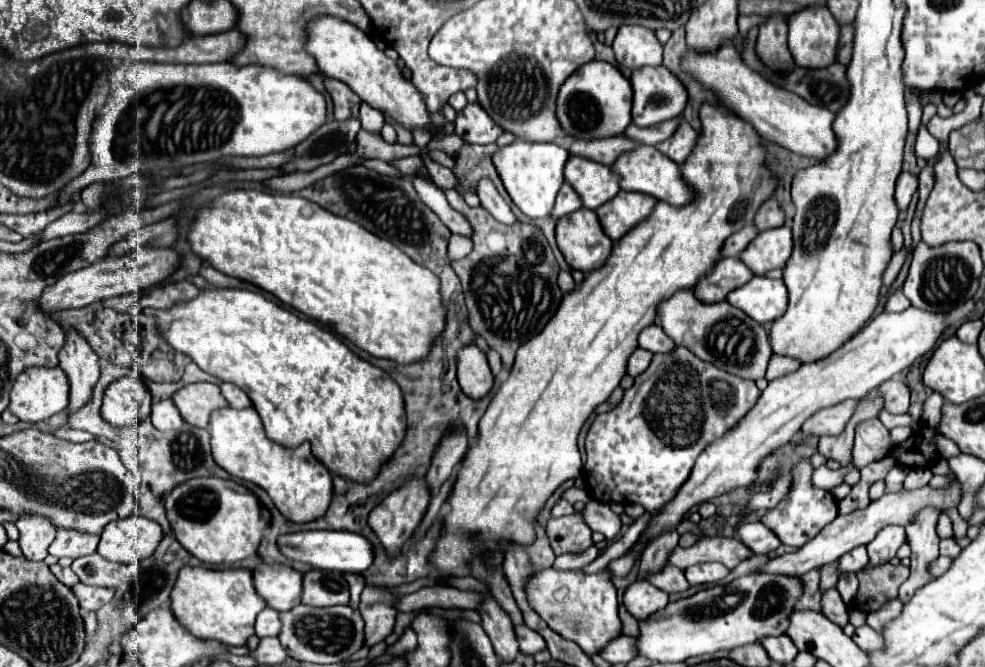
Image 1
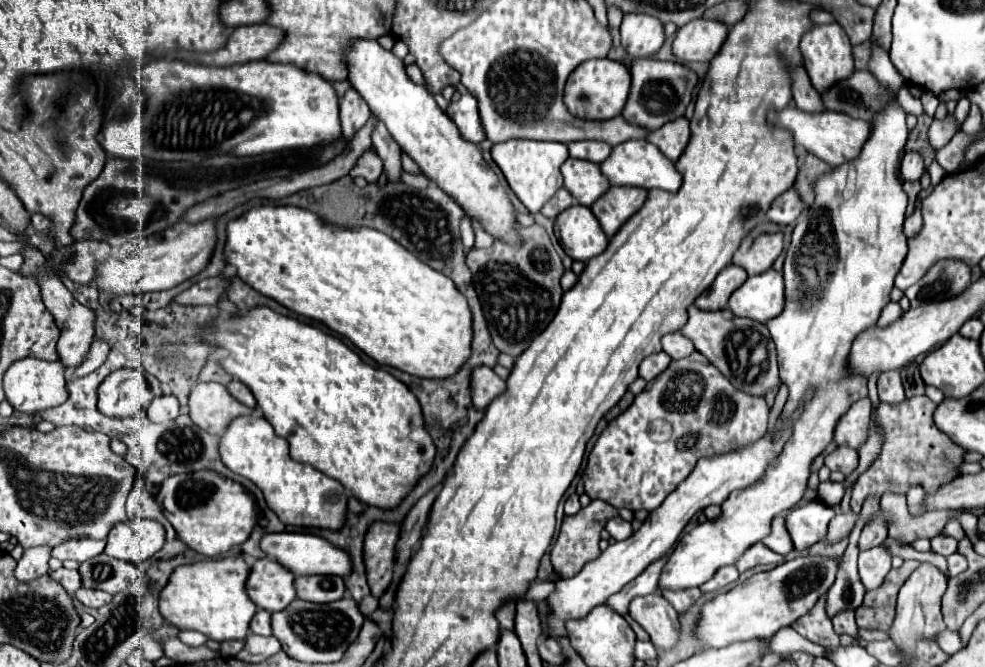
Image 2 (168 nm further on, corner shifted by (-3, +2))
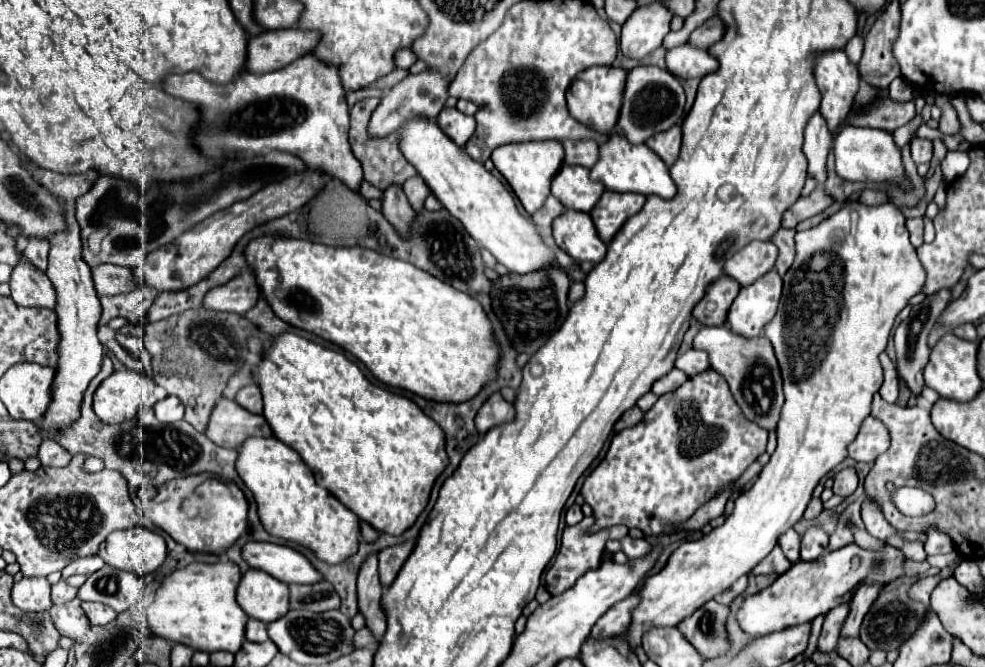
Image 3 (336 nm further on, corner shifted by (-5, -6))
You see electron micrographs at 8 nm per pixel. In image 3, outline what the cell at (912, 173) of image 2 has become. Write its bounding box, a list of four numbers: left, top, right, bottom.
[911,137,933,165]

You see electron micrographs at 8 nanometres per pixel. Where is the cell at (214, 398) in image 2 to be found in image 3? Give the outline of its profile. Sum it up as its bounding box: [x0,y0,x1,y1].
[205,397,273,449]

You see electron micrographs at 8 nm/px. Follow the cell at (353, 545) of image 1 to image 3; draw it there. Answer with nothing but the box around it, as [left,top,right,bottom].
[241,541,321,583]

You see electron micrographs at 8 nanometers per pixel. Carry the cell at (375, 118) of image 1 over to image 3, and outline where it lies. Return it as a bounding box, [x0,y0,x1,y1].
[383,185,415,235]

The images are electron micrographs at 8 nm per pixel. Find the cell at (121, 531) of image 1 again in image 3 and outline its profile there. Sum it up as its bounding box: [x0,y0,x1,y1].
[99,527,167,575]

